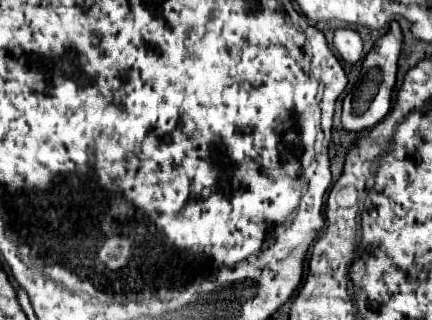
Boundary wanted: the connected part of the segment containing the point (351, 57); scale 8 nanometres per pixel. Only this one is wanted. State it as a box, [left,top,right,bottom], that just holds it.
[332,28,364,64]

